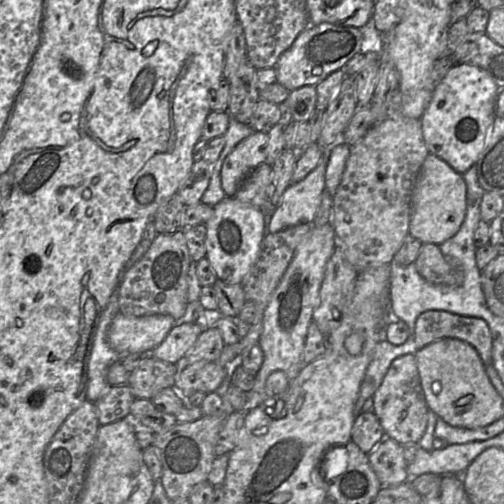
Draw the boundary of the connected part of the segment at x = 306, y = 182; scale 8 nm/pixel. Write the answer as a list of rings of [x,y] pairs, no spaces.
[[[342,137],[323,148],[320,162],[305,178],[286,188],[272,215],[266,217],[266,233],[314,221],[325,190],[325,171],[330,152],[339,143],[344,143]]]

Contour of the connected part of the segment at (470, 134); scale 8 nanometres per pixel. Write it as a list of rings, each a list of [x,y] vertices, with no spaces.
[[[456,63],[452,66],[435,85],[420,118],[428,154],[440,158],[461,175],[476,164],[493,126],[499,89],[483,68],[469,63]]]

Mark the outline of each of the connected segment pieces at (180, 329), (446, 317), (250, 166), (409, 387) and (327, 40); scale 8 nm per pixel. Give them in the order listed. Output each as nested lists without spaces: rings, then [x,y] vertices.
[[[193,323],[176,324],[165,339],[151,351],[151,357],[174,365],[182,365],[187,351],[193,346],[203,328]]]
[[[429,310],[416,319],[414,338],[418,350],[443,338],[462,340],[475,348],[485,366],[492,365],[492,335],[480,318]]]
[[[253,132],[227,155],[221,168],[221,185],[226,197],[237,192],[247,175],[267,157],[268,134]]]
[[[402,355],[392,361],[372,399],[373,412],[386,437],[400,445],[419,442],[426,430],[429,408],[422,391],[415,355]]]
[[[328,22],[309,25],[295,39],[293,44],[281,54],[276,65],[276,82],[289,93],[302,86],[315,86],[331,73],[343,69],[346,63],[361,52],[363,35],[356,26],[341,26]]]

